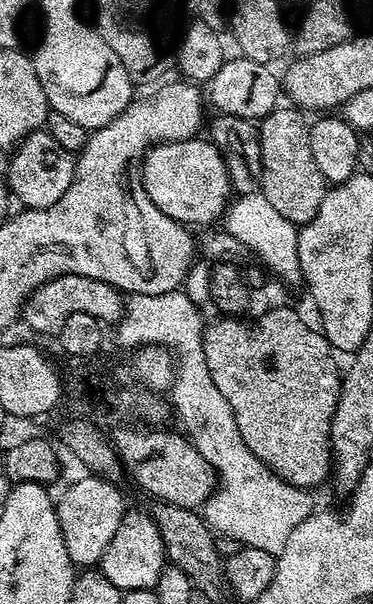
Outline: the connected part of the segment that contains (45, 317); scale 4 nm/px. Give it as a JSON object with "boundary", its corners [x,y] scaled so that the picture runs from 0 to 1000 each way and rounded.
{"boundary":[[[180,454],[177,457],[155,457],[145,464],[134,464],[123,470],[113,470],[88,487],[64,498],[64,512],[59,515],[59,533],[67,533],[80,545],[97,553],[139,553],[158,555],[166,536],[177,536],[185,523],[198,523],[198,517],[231,517],[231,523],[252,523],[273,536],[311,536],[332,522],[335,488],[311,475],[284,470],[273,464],[252,464],[241,457],[209,457],[206,454]]]}

